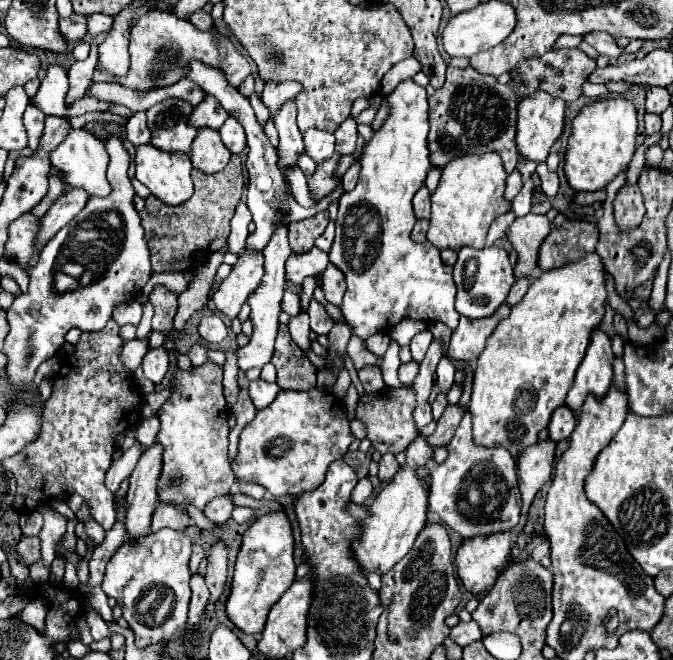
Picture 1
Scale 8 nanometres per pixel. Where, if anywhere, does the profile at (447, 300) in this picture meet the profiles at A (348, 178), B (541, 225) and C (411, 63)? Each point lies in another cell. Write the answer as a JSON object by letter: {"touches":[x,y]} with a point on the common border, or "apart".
{"A":{"touches":[357,177]},"B":"apart","C":{"touches":[396,86]}}

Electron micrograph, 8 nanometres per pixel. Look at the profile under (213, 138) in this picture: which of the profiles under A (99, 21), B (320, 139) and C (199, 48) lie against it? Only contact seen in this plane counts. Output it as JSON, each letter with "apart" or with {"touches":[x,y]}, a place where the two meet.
{"A":"apart","B":"apart","C":"apart"}

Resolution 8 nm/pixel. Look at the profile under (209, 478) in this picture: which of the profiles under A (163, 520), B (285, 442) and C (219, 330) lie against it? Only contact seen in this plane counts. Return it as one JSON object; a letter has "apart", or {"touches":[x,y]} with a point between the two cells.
{"A":{"touches":[173,505]},"B":{"touches":[232,471]},"C":"apart"}

